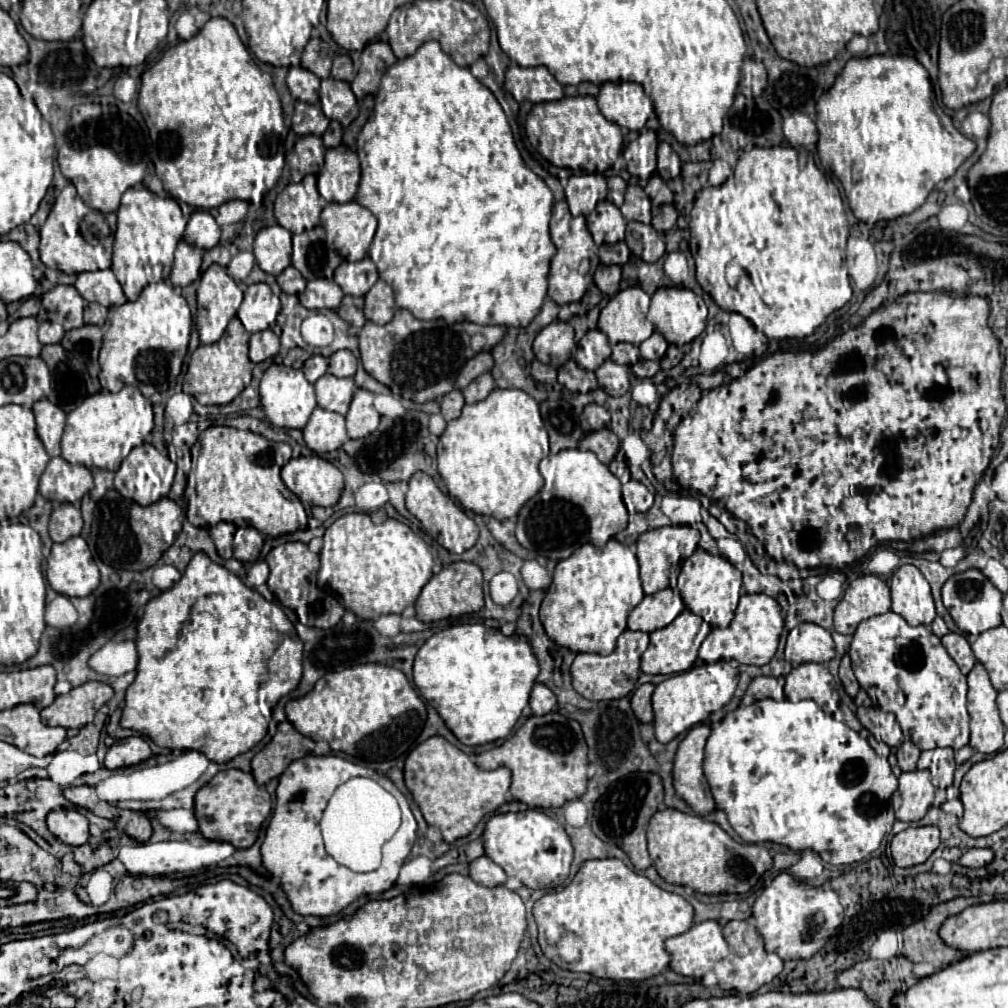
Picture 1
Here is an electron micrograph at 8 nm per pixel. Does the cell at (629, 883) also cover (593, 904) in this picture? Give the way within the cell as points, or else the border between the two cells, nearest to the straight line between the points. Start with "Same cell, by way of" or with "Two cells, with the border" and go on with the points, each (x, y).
Same cell, by way of (601, 908)

